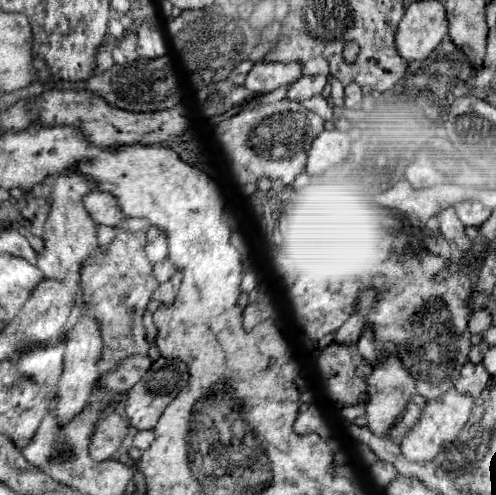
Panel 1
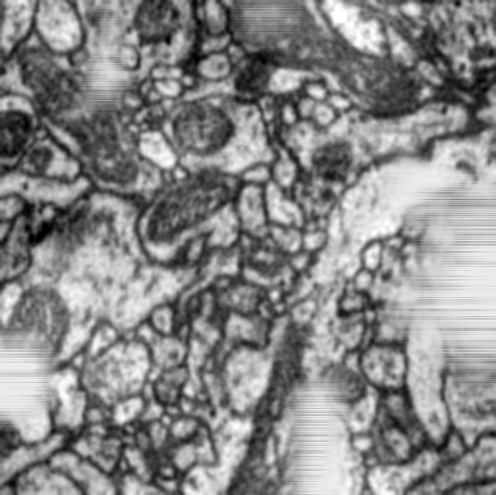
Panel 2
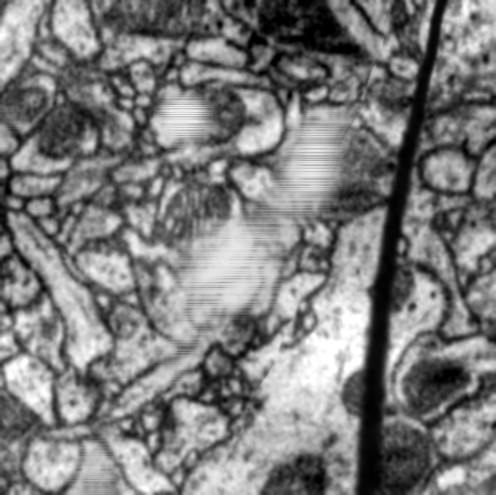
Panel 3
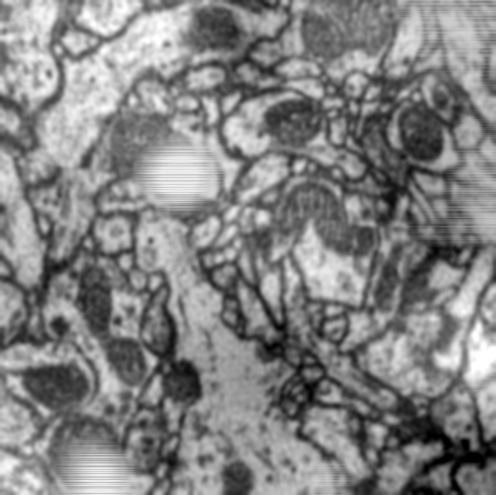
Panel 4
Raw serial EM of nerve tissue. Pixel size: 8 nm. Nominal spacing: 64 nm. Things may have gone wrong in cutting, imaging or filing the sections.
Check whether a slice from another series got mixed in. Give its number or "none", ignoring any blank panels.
none

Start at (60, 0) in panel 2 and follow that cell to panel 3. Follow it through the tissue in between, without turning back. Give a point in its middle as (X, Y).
(72, 25)

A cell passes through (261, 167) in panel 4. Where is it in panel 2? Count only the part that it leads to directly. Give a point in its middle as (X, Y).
(250, 204)

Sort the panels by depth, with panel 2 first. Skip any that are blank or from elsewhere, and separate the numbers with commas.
2, 1, 3, 4

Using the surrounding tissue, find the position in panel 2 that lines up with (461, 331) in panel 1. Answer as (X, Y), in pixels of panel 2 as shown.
(6, 329)

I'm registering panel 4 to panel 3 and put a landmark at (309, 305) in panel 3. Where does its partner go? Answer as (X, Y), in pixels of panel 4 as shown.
(227, 301)

